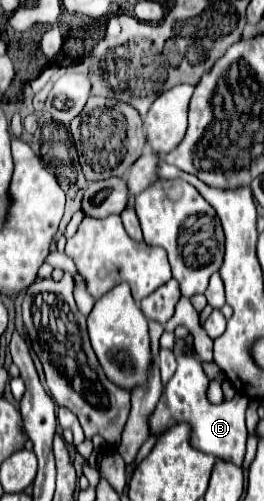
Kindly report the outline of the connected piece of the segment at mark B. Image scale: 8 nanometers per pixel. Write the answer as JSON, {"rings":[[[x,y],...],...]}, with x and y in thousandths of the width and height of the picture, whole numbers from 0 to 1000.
{"rings":[[[682,705],[674,709],[674,737],[659,752],[636,760],[614,796],[591,812],[591,820],[568,828],[568,852],[576,864],[614,864],[659,844],[720,844],[727,848],[727,888],[773,904],[795,904],[841,920],[886,924],[894,932],[917,932],[924,904],[932,904],[932,848],[924,848],[924,820],[939,812],[939,792],[894,788],[871,800],[848,800],[833,808],[803,808],[780,796],[788,776],[788,752],[758,729],[720,709]]]}

